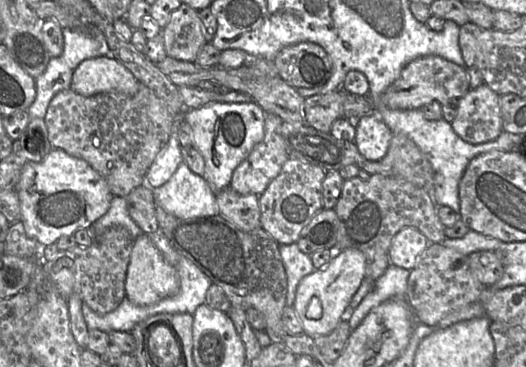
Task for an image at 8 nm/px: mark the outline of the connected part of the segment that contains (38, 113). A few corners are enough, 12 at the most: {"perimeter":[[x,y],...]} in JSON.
{"perimeter":[[63,28],[62,54],[35,78],[30,119],[70,88],[82,61],[110,55],[99,30]]}

